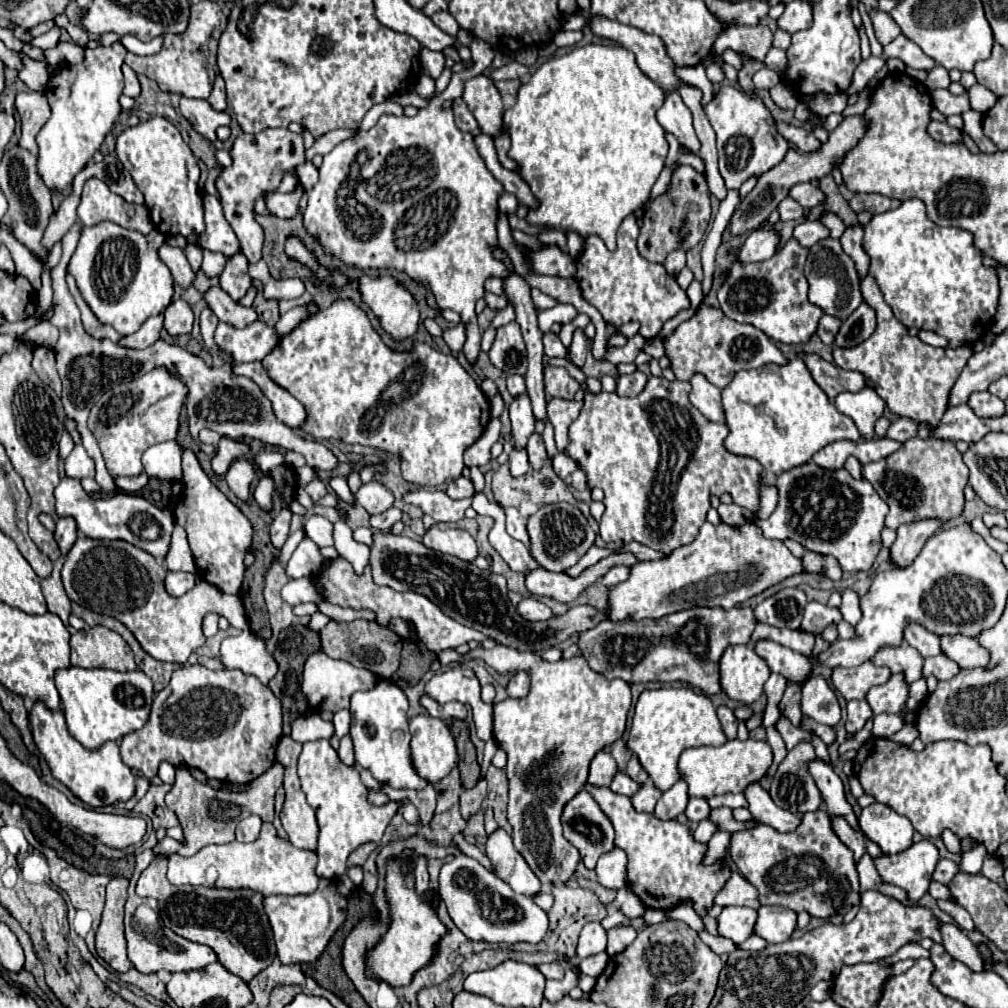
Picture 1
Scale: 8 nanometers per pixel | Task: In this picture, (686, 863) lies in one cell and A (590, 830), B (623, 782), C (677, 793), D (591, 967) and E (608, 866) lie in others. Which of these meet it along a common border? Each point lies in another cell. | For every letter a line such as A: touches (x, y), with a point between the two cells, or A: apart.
A: touches (605, 814)
B: touches (617, 792)
C: touches (660, 818)
D: apart
E: touches (626, 863)

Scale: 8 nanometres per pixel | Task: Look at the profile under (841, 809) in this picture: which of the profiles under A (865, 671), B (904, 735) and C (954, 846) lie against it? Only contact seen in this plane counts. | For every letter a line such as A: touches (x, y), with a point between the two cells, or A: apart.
A: apart
B: apart
C: apart

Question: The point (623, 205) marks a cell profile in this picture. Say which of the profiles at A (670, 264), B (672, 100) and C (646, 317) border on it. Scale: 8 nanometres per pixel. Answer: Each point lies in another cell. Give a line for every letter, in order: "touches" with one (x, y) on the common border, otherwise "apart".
A: apart
B: touches (657, 110)
C: touches (615, 234)

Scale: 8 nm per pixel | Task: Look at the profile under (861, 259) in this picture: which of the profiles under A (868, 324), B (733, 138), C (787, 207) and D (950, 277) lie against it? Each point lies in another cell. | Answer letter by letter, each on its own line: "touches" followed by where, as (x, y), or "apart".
A: apart
B: apart
C: apart
D: touches (864, 250)

